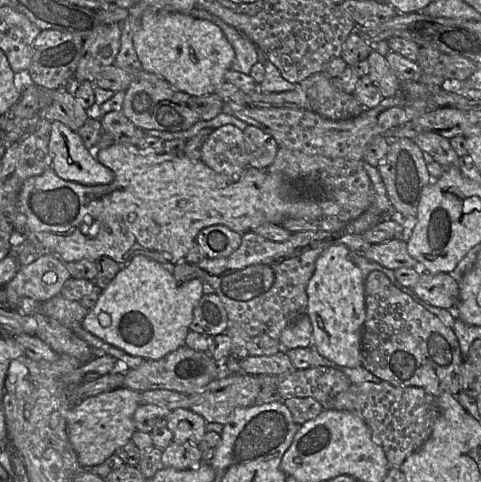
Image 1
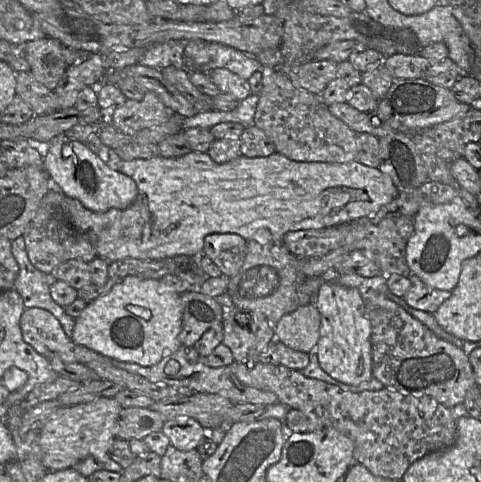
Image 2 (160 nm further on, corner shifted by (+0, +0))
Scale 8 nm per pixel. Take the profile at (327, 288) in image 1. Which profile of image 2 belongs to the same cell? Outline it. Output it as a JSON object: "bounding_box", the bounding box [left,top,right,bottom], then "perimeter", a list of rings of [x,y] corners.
{"bounding_box":[314,282,373,385],"perimeter":[[[323,282],[314,305],[321,317],[316,345],[320,367],[332,378],[345,384],[358,385],[370,380],[373,377],[371,323],[359,290],[336,282]]]}

